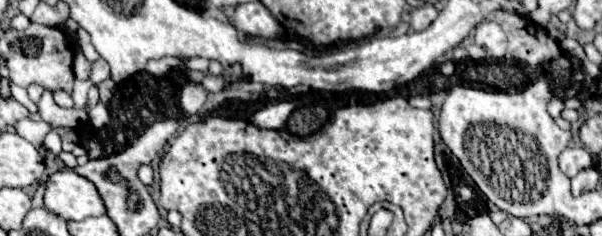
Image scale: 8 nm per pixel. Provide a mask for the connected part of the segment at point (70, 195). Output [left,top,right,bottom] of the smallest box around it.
[45,172,105,220]

